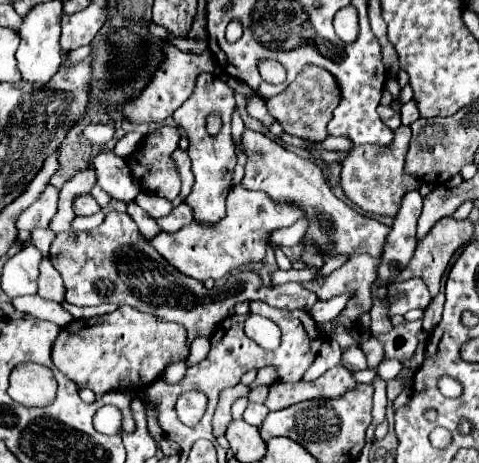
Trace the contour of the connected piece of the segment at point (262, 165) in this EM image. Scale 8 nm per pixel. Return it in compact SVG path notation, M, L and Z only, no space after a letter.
M244 131L242 145L246 147L246 153L248 153L248 165L240 185L248 190L264 191L272 195L272 199L276 201L300 203L300 207L306 207L308 211L306 217L310 219L310 229L306 231L304 239L316 239L316 243L320 243L320 251L328 251L328 255L348 253L350 259L340 269L332 271L332 287L316 287L312 291L318 295L318 299L330 299L338 293L352 293L352 299L348 301L340 317L322 325L326 333L332 333L336 323L344 323L352 329L356 325L356 315L372 307L370 285L376 281L376 269L378 269L382 247L386 243L386 235L390 233L390 227L350 209L344 201L340 201L330 191L322 175L322 169L318 165L286 151L280 143L272 141L270 137L256 131Z

